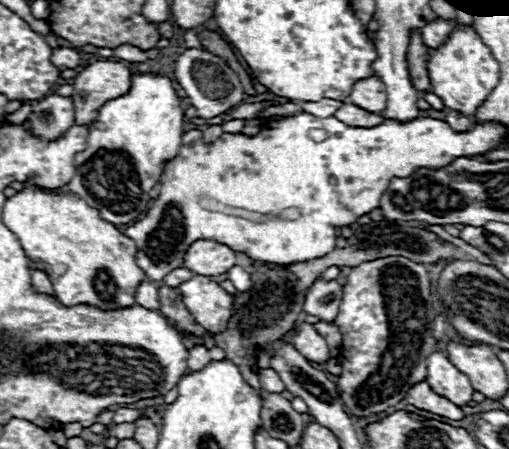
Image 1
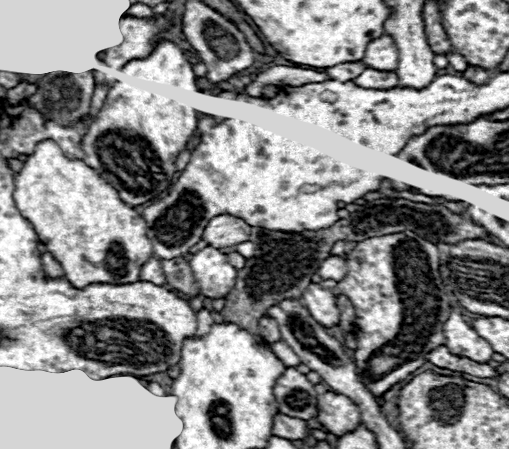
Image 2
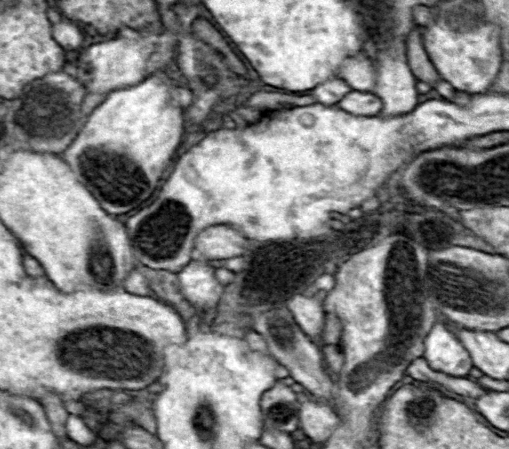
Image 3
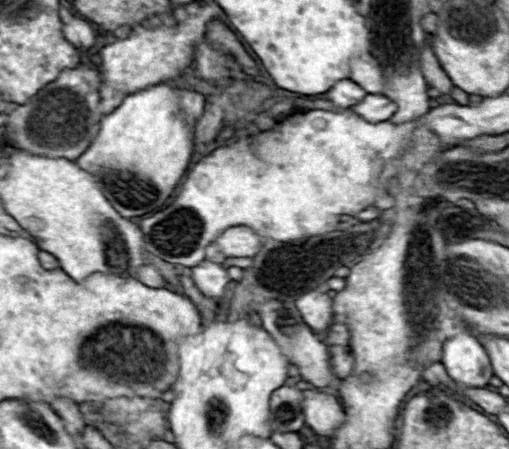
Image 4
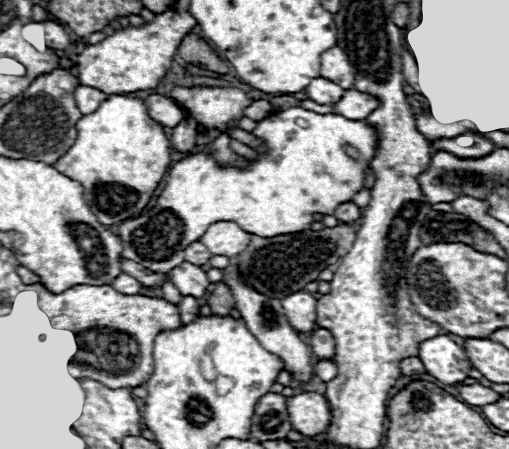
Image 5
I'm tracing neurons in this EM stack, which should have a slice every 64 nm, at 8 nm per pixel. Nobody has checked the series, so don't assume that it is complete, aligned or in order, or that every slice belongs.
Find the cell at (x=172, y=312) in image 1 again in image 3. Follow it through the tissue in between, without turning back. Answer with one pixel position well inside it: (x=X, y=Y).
(x=165, y=284)

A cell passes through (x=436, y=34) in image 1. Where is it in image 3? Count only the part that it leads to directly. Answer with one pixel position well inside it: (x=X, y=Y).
(x=422, y=14)

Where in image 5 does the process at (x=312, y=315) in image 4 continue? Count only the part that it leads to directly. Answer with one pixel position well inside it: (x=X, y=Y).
(x=300, y=309)

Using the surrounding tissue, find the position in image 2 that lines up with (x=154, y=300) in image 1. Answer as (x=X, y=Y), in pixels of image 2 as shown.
(x=164, y=276)

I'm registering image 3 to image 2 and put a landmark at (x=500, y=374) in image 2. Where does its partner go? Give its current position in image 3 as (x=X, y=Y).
(x=477, y=390)

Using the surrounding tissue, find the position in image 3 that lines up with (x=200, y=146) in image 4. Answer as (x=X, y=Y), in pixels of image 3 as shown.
(x=188, y=136)

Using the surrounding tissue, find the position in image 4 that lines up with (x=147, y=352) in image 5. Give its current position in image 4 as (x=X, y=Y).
(x=170, y=350)

